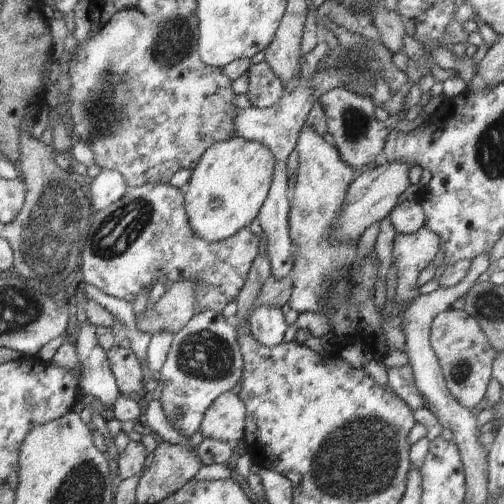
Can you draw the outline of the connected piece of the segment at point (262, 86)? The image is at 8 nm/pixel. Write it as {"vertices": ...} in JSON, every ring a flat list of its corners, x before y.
{"vertices":[[266,61,252,64,245,75,248,77,249,84,246,98,254,107,268,108,278,104,286,93,280,78,272,72]]}

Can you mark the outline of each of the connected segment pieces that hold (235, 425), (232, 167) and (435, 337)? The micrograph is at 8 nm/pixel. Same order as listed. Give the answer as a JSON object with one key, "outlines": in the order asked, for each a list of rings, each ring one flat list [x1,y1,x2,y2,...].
{"outlines":[[[232,391,221,394,204,413,200,433,204,438,222,440,231,444,246,437,246,406]],[[236,136,211,144,196,163,183,189,184,206,194,236,206,242,220,242,250,227,274,178,272,152,260,142]],[[448,309,436,315,428,332,432,350,436,353,444,373,448,392,463,404,464,408,472,412,486,396,486,387,493,377,492,370,497,350,494,350,488,338,484,336,476,318,468,316,464,309]]]}

